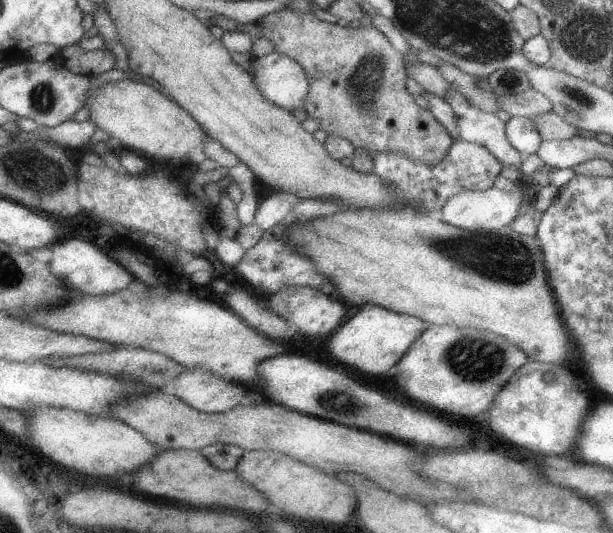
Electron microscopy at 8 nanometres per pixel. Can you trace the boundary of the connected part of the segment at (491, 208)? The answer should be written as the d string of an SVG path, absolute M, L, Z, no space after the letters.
M543 166L542 170L532 176L520 174L518 182L515 183L514 190L505 194L494 186L484 191L463 191L452 196L436 213L439 221L450 224L451 226L465 229L468 231L488 231L497 230L511 224L516 217L515 206L520 203L520 193L526 187L526 182L535 179L542 187L548 184L547 173L551 168Z

